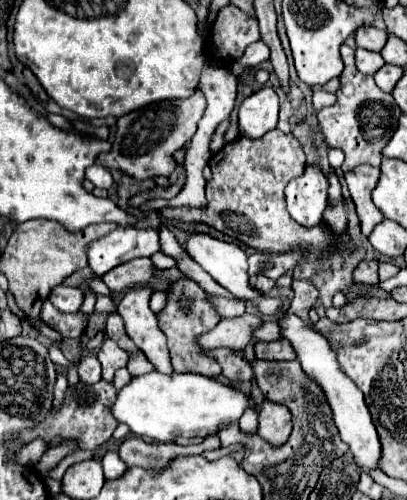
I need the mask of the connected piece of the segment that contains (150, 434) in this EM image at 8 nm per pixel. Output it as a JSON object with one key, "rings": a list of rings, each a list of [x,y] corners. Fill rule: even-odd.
{"rings":[[[152,371],[148,375],[134,377],[118,391],[112,415],[120,423],[126,423],[138,437],[172,443],[176,437],[206,439],[210,435],[218,435],[220,429],[236,423],[250,407],[258,407],[258,403],[236,385],[224,385],[218,379],[200,373],[164,375],[160,371]]]}

